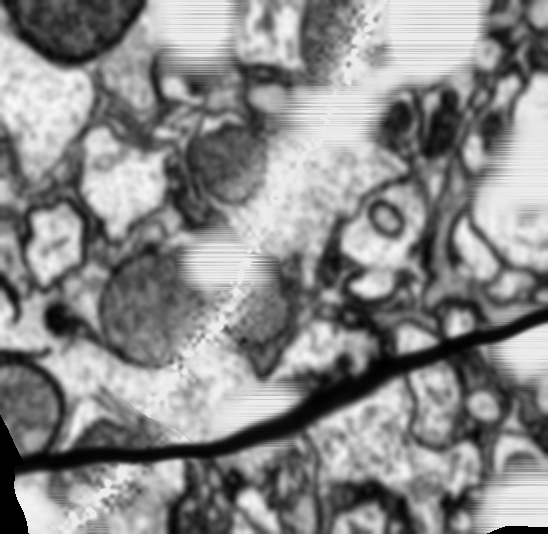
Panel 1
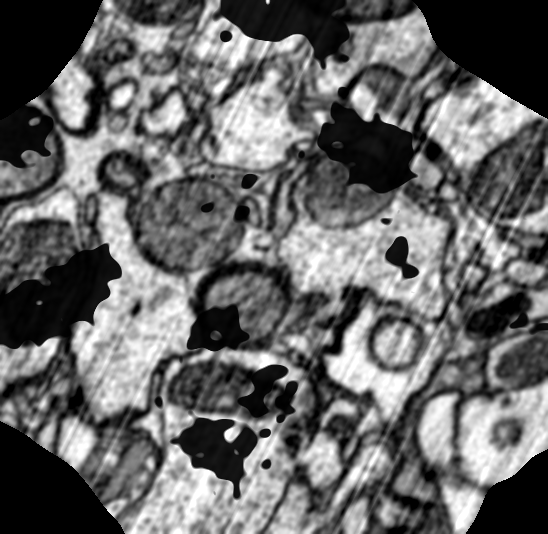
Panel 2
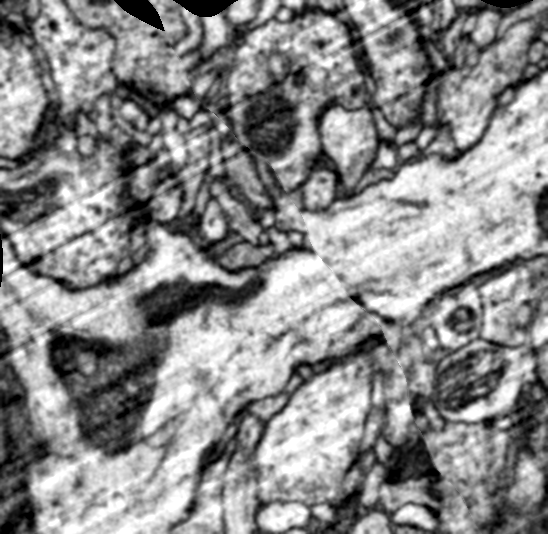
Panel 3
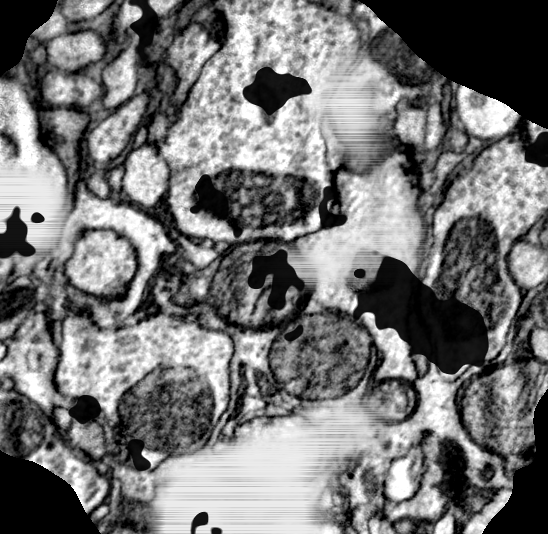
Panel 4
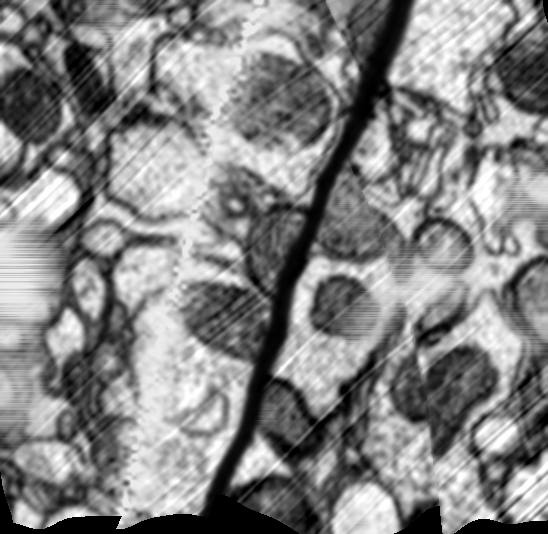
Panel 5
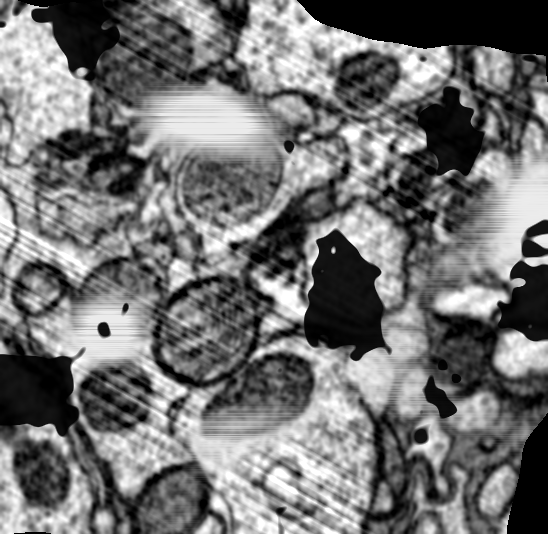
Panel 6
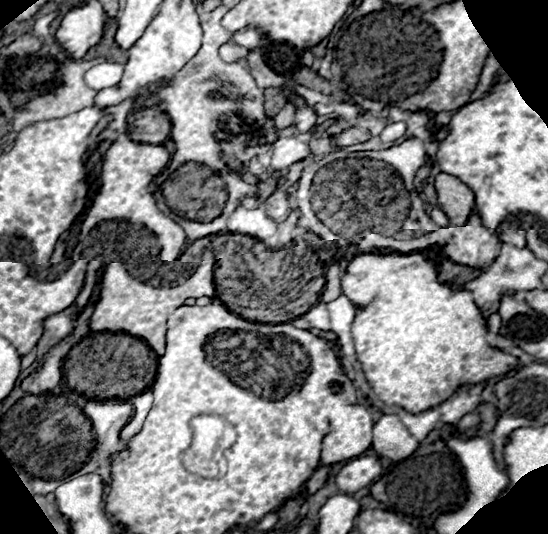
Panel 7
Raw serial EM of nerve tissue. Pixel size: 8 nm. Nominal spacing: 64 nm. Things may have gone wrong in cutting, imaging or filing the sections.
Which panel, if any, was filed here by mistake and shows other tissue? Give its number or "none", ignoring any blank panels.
3

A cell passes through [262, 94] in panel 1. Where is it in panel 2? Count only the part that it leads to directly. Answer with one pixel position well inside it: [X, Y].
[425, 174]

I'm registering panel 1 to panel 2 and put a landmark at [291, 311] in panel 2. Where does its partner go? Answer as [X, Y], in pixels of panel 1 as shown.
[292, 272]

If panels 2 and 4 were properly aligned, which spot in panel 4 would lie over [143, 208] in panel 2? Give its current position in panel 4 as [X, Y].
[368, 368]

